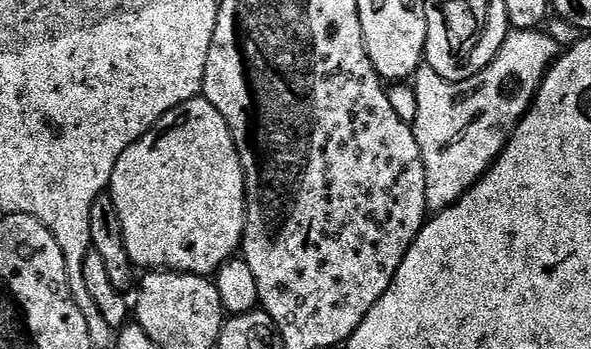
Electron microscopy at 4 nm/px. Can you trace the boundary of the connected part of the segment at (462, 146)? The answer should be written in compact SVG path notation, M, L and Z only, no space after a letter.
M511 29L492 63L488 63L484 71L472 75L472 79L449 81L436 75L430 65L423 63L419 66L412 76L412 95L416 99L416 119L412 122L412 128L424 159L427 210L452 207L487 173L503 147L510 142L514 129L522 122L522 116L530 110L538 88L559 53L557 42L542 29Z

